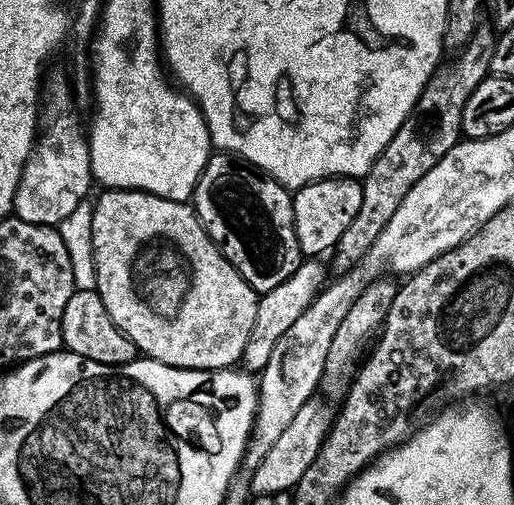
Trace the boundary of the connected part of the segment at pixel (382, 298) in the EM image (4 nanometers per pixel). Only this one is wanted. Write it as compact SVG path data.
M384 276L369 283L365 292L361 292L361 296L357 296L357 300L353 300L353 308L349 308L349 312L345 312L345 316L341 319L341 324L337 328L337 333L333 335L333 341L329 343L329 352L325 356L325 368L319 381L319 390L324 395L342 395L350 386L357 367L372 341L371 333L374 330L376 333L387 318L396 289L396 279L391 276Z

